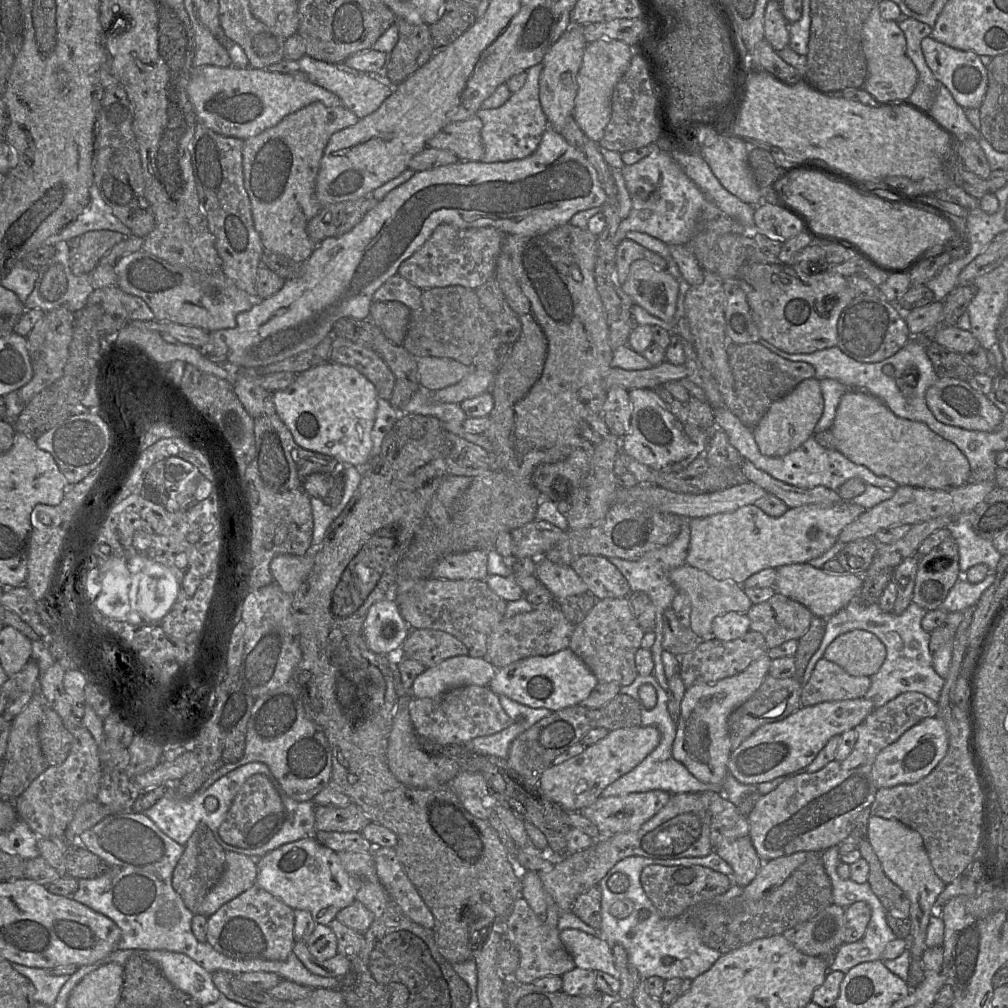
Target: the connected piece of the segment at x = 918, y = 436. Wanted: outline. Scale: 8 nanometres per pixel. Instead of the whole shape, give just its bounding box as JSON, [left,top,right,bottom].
[830,389,971,489]

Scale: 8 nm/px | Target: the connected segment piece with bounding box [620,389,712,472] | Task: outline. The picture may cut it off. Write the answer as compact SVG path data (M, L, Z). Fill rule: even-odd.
M633 389L629 397L632 406L630 429L620 440L622 451L650 469L663 472L682 471L696 457L705 454L712 431L679 421L663 408L654 389Z

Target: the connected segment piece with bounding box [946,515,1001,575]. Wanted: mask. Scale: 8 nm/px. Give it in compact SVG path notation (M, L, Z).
M969 515L955 517L946 528L958 545L962 575L977 564L984 564L990 572L995 572L1001 553L994 548L991 540L986 540L975 533Z

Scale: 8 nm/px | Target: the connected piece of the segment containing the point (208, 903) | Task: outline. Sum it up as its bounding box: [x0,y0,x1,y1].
[196,851,257,916]

